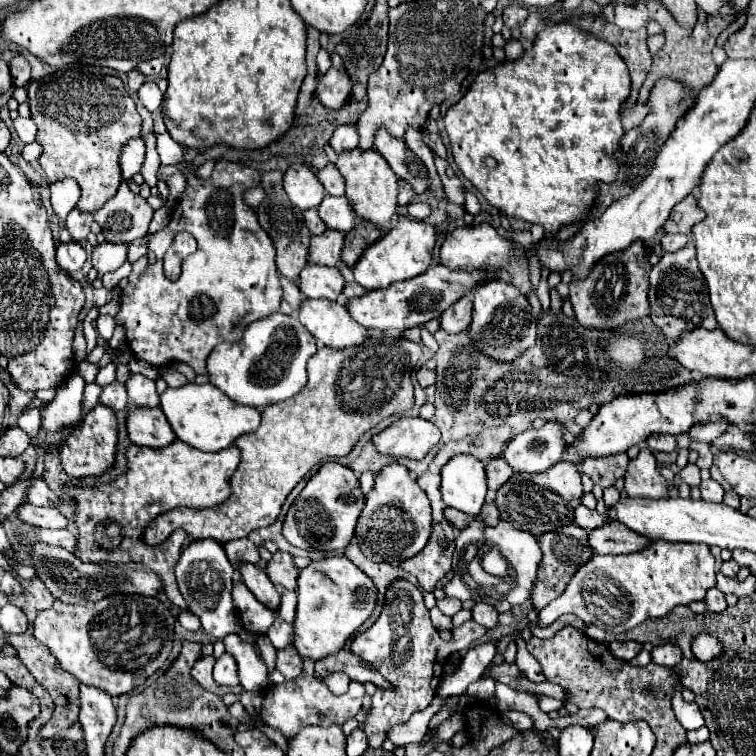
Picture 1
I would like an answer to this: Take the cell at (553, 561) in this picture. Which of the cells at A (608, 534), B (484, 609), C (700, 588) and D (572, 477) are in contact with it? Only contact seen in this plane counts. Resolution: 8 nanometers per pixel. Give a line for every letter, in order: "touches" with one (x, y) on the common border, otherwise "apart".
A: touches (590, 544)
B: apart
C: touches (567, 585)
D: touches (555, 530)

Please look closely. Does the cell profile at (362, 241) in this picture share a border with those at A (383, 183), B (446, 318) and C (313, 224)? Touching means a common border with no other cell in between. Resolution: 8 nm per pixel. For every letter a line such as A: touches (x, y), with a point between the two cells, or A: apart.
A: touches (373, 224)
B: apart
C: apart

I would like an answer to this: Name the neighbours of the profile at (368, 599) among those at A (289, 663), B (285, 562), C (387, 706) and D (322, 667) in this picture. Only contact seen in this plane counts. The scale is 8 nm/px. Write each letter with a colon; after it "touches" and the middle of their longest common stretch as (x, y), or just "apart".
A: touches (296, 651)
B: touches (296, 580)
C: touches (351, 637)
D: touches (330, 653)

